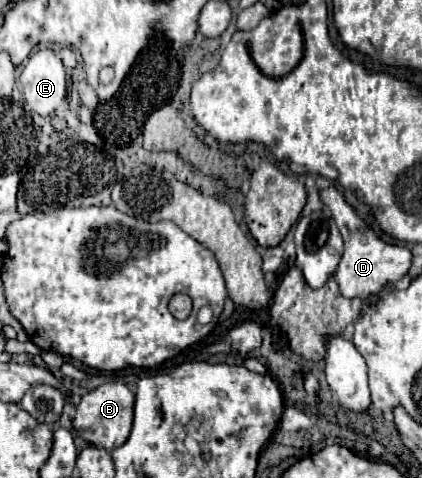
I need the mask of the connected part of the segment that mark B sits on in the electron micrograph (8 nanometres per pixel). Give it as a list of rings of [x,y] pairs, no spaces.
[[[110,382],[110,384],[98,386],[96,390],[82,396],[80,404],[76,406],[74,428],[86,442],[90,442],[98,448],[114,450],[126,442],[126,438],[132,430],[132,414],[134,414],[134,392],[124,384]]]

